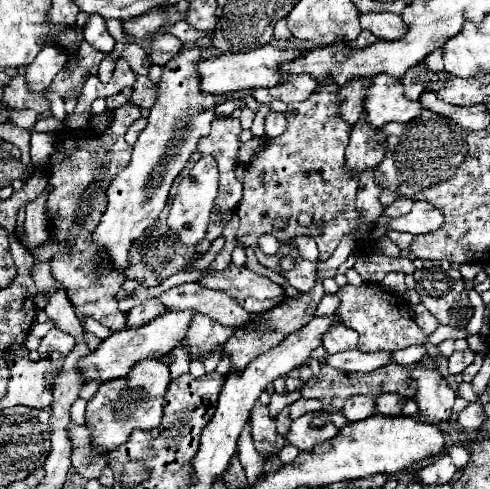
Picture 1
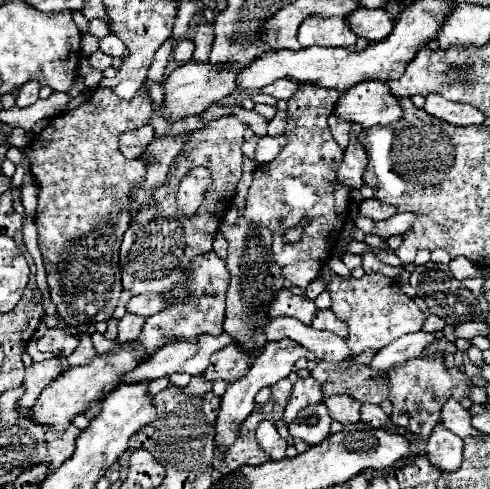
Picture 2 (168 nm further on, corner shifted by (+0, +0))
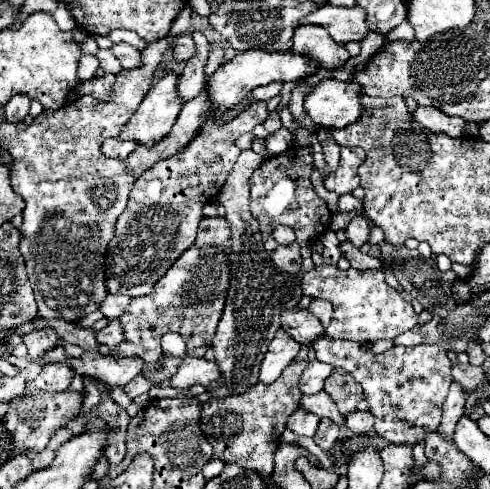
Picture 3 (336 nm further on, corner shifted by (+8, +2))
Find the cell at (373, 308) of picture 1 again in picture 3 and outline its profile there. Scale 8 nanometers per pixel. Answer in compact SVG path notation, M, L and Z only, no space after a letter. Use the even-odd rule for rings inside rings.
M334 265L314 267L304 273L300 281L302 293L314 299L326 299L334 305L332 321L326 327L326 335L338 339L350 339L356 343L374 343L378 339L394 339L396 335L412 329L418 323L418 315L412 305L406 303L396 289L386 285L384 271L340 271Z

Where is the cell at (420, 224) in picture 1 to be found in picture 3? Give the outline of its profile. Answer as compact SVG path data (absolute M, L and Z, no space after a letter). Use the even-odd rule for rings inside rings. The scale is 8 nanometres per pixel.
M360 215L360 217L354 217L348 227L346 227L346 233L348 233L348 241L356 247L362 247L364 243L368 243L368 237L370 237L370 231L372 231L372 223L368 217Z

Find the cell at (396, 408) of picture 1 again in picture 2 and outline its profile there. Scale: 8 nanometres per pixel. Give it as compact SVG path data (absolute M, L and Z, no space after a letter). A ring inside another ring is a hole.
M362 405L360 407L360 421L364 421L366 425L370 425L372 429L380 429L388 423L388 415L382 411L380 405Z

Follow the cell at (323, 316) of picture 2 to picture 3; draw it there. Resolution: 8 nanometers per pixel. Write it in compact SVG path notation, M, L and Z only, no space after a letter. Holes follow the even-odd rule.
M314 299L314 301L310 303L308 311L310 311L312 315L316 315L324 327L326 327L326 325L330 323L330 319L332 319L332 305L330 305L328 301L322 301L322 299Z

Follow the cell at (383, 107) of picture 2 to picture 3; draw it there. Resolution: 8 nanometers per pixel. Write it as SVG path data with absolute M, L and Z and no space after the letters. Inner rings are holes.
M324 79L304 97L304 109L316 125L340 129L358 121L364 113L360 95L360 85L352 81Z

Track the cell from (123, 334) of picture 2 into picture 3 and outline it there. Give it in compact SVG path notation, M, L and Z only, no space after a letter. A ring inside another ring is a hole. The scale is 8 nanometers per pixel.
M110 319L108 325L102 331L96 333L96 339L98 339L98 343L104 343L110 349L114 349L122 341L122 337L124 337L122 331L124 331L124 327L120 325L120 321L118 319Z

